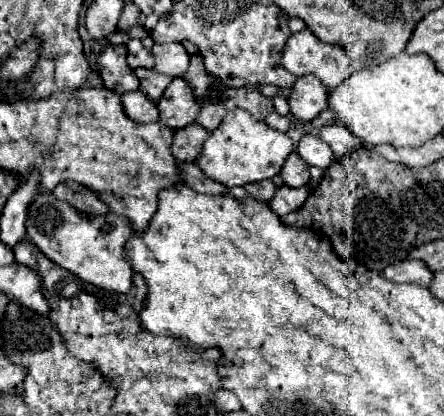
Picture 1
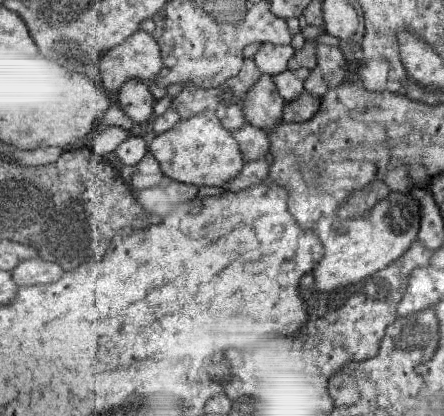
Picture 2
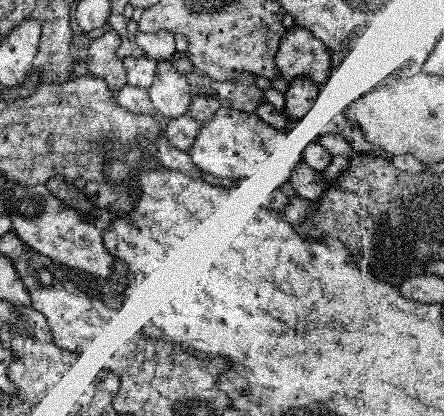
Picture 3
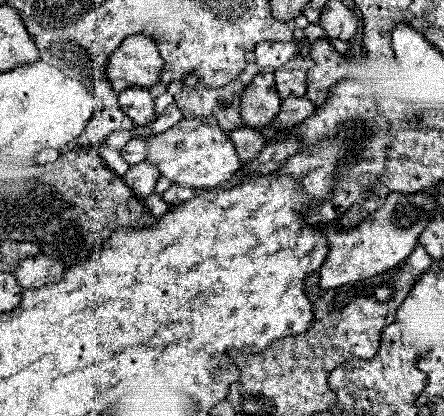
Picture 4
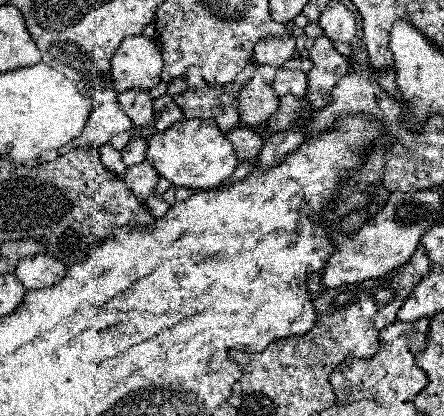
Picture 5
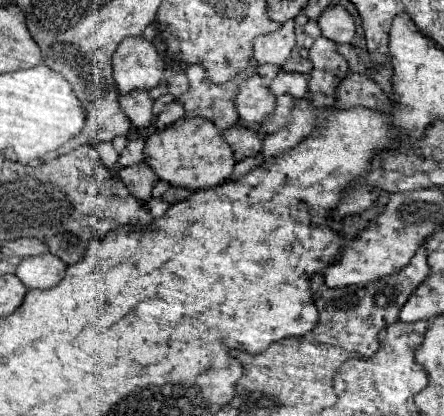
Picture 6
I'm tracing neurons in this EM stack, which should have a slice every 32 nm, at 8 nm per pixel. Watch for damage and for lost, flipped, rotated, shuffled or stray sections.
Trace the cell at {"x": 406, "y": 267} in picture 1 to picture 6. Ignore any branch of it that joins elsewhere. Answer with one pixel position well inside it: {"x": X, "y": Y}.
{"x": 43, "y": 271}

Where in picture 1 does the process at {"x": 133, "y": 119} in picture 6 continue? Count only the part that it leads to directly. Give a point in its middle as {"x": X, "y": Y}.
{"x": 307, "y": 98}

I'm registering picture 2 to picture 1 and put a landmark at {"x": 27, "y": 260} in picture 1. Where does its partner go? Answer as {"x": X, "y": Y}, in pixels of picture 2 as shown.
{"x": 416, "y": 260}

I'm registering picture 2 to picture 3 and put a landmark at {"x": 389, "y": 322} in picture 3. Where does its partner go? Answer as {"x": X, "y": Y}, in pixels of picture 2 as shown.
{"x": 71, "y": 308}

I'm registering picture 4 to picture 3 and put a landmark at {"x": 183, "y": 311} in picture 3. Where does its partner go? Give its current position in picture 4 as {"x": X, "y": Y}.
{"x": 269, "y": 304}

